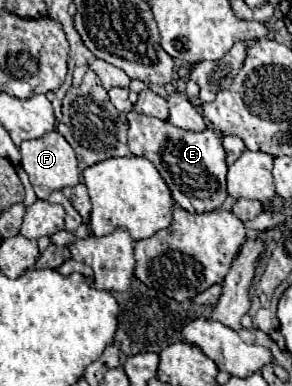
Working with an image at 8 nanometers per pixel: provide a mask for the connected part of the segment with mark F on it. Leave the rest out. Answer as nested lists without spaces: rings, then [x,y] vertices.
[[[50,131],[46,135],[42,135],[40,139],[24,141],[20,145],[20,155],[22,155],[22,169],[28,173],[38,199],[48,199],[52,191],[68,187],[68,185],[72,187],[80,181],[76,153],[58,131]]]

